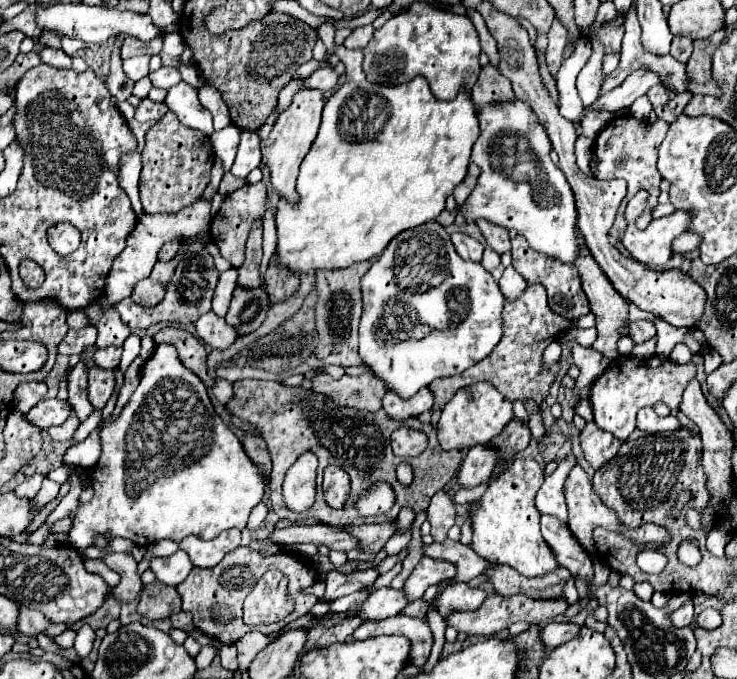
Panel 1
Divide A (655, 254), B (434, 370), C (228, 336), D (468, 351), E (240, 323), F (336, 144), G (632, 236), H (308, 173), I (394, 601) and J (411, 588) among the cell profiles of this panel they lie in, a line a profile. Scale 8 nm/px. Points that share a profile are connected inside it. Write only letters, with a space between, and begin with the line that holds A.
A G
B D
C
E
F H
I
J

